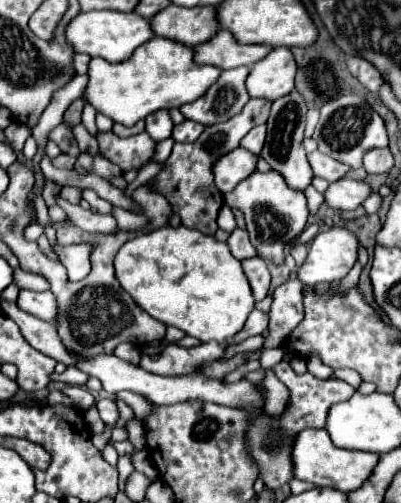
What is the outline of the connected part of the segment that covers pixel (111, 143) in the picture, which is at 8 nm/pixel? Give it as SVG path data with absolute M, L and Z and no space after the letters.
M109 131L109 133L99 133L97 141L103 155L115 165L119 165L121 171L125 173L131 169L141 169L143 165L153 161L155 143L147 133L121 139Z

